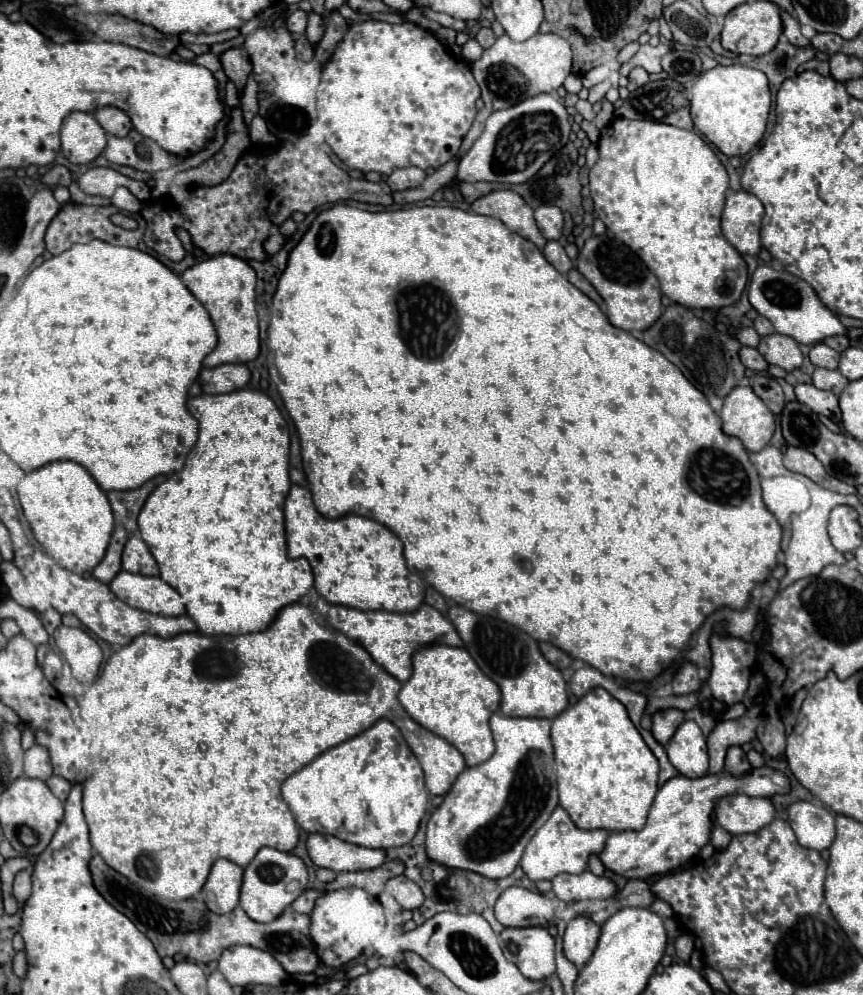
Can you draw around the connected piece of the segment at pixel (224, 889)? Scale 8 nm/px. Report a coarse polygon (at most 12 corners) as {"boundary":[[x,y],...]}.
{"boundary":[[217,859],[199,899],[213,913],[239,903],[243,867]]}

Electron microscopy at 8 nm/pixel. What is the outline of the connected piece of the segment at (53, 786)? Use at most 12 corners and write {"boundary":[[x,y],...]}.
{"boundary":[[51,775],[45,783],[59,801],[65,801],[71,783]]}

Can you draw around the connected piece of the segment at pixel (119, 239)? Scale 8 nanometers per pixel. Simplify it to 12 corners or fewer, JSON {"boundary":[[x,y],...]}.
{"boundary":[[65,203],[47,227],[51,255],[73,243],[101,239],[153,253],[143,243],[145,221],[135,231],[109,221],[113,205]]}

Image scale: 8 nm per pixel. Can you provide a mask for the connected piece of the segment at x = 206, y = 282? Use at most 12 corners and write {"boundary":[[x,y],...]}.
{"boundary":[[229,253],[181,275],[219,343],[205,367],[259,355],[257,275]]}

